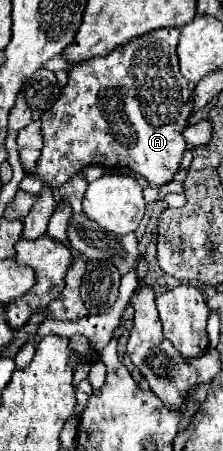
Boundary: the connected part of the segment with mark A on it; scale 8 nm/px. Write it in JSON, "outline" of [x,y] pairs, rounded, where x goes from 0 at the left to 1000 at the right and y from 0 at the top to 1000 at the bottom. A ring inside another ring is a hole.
{"outline":[[[704,62],[632,84],[578,89],[561,102],[516,106],[480,124],[417,124],[381,137],[354,137],[309,151],[300,191],[274,195],[265,222],[229,244],[184,259],[193,328],[166,368],[166,390],[184,390],[238,417],[283,412],[336,381],[390,368],[578,373],[668,399],[677,412],[722,412],[776,399],[803,377],[803,359],[830,333],[830,310],[812,284],[839,279],[839,262],[865,248],[865,200],[874,186],[848,186],[803,160],[794,133],[794,62]]]}

